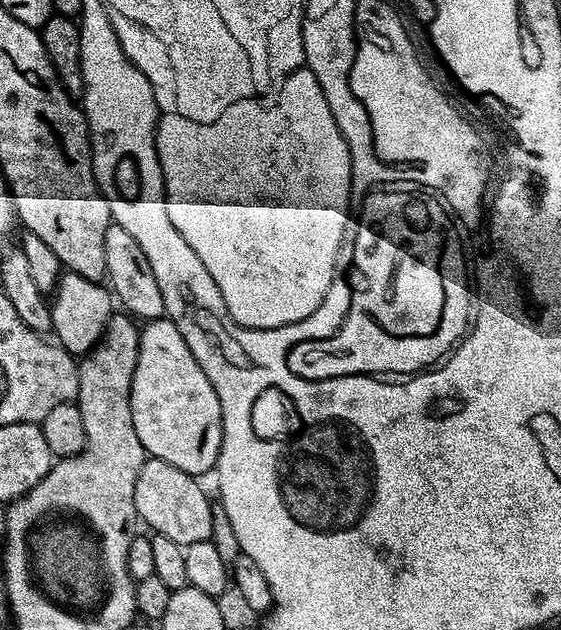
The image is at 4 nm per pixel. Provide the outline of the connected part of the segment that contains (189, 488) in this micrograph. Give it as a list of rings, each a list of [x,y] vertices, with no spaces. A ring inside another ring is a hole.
[[[151,458],[145,459],[142,470],[138,474],[138,482],[134,486],[134,506],[137,517],[144,520],[157,536],[165,536],[181,546],[190,542],[202,542],[212,539],[212,506],[204,493],[201,481],[195,476],[178,470],[178,466],[170,466],[170,462],[162,462]]]

